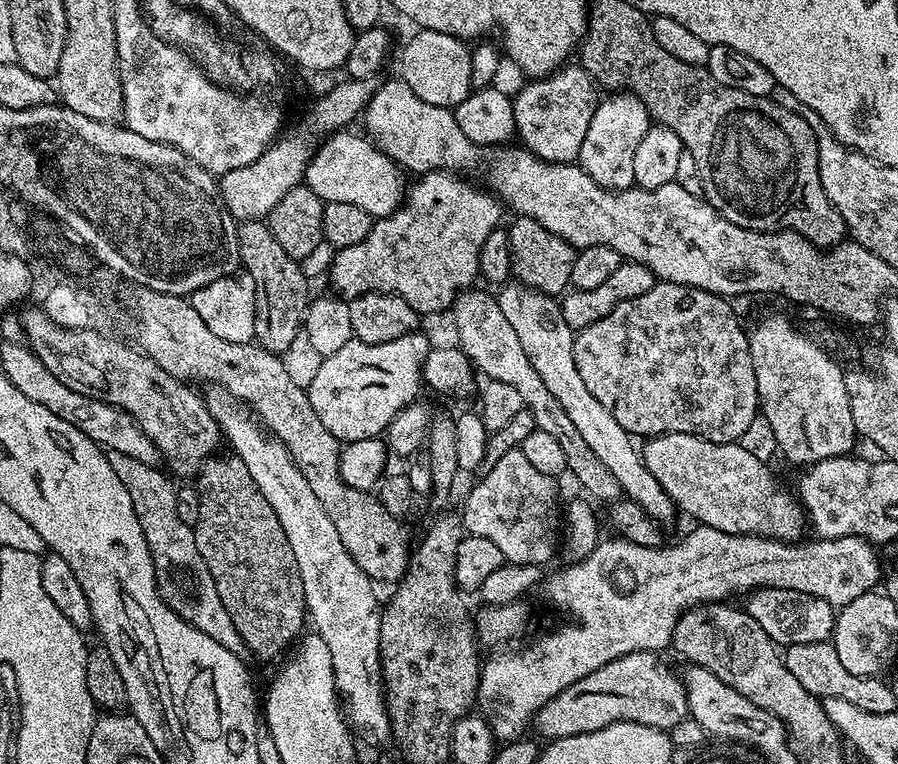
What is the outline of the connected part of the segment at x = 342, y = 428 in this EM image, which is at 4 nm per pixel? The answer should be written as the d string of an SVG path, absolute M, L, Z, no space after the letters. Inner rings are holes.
M417 330L402 334L397 340L390 342L378 342L377 344L367 344L361 340L352 339L342 346L342 350L323 357L319 361L316 373L312 376L312 381L307 381L306 391L310 398L310 406L314 408L314 414L322 420L322 426L334 438L341 442L349 440L365 440L367 436L379 437L387 429L388 424L404 409L405 404L411 404L417 399L416 396L422 389L422 371L424 369L424 359L429 354L430 343Z

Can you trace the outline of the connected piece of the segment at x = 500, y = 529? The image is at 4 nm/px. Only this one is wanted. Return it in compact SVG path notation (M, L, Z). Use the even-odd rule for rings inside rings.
M519 447L514 448L497 463L490 466L486 473L469 492L463 510L460 510L461 523L472 536L487 538L502 552L507 563L544 566L554 550L554 526L556 524L556 488L553 477L539 473L526 459Z

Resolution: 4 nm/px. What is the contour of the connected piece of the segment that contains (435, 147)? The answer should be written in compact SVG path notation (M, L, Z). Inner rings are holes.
M401 78L385 79L381 83L362 113L363 120L368 127L367 135L376 147L409 173L445 171L456 174L464 170L460 168L472 168L476 164L477 145L462 134L455 111L422 101Z

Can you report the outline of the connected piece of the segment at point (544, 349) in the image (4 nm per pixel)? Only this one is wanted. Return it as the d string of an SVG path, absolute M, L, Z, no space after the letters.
M519 282L505 283L499 289L498 299L502 314L506 314L506 322L514 326L514 334L518 334L518 342L522 342L526 358L530 358L530 366L538 370L538 378L542 378L546 390L550 390L562 410L566 410L570 422L574 422L574 430L582 434L582 439L586 441L586 446L590 446L590 450L594 450L598 462L602 462L602 466L606 466L606 470L614 476L621 493L636 502L654 521L665 522L678 516L676 503L646 470L637 441L626 430L622 430L614 414L610 414L610 410L606 410L606 406L602 406L602 402L598 402L590 390L586 390L578 375L578 365L574 363L574 330L566 322L561 301Z

